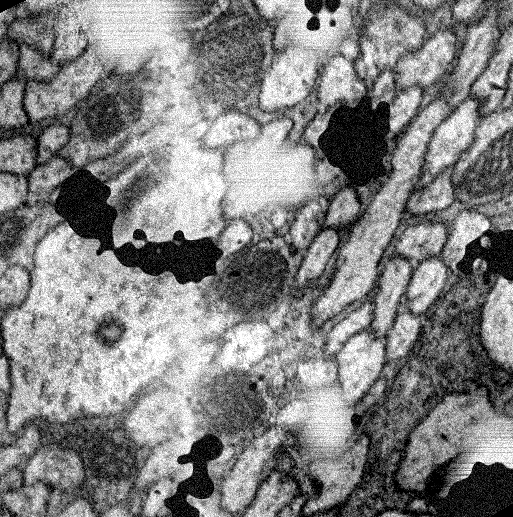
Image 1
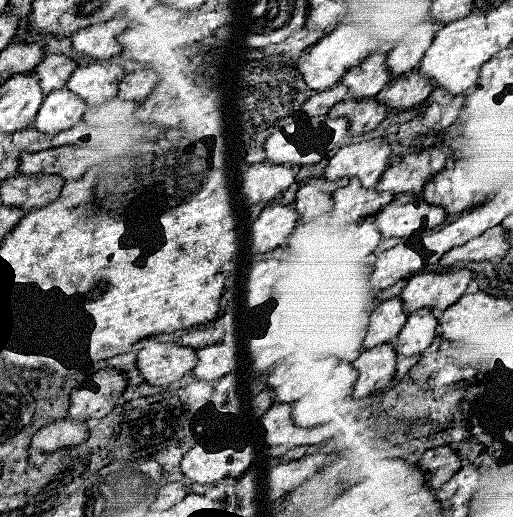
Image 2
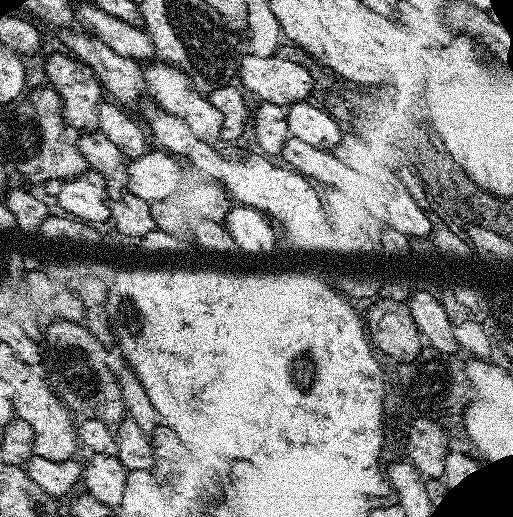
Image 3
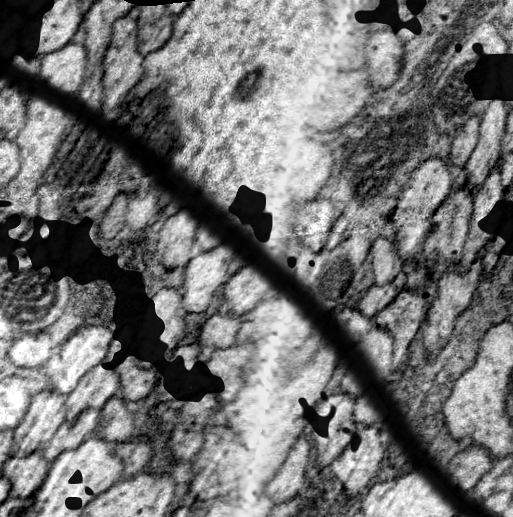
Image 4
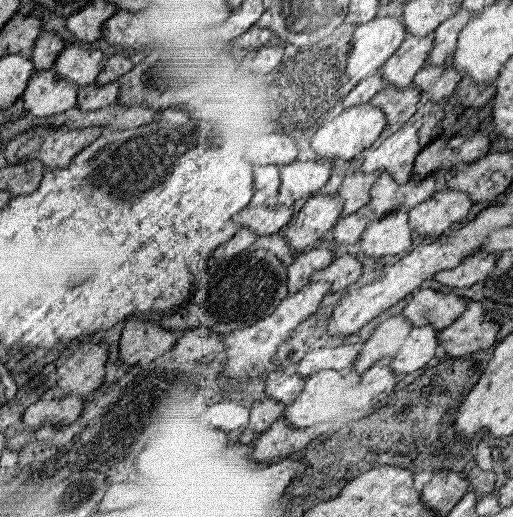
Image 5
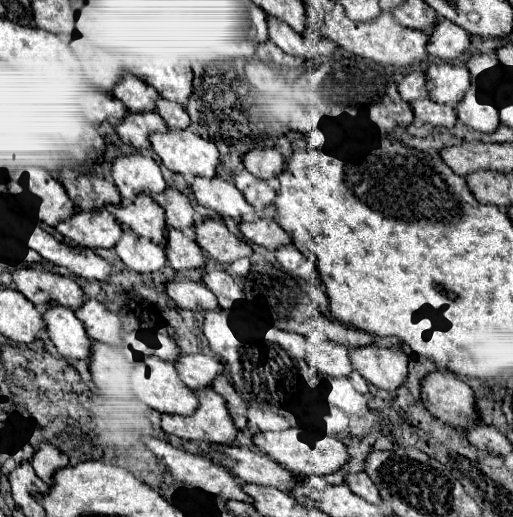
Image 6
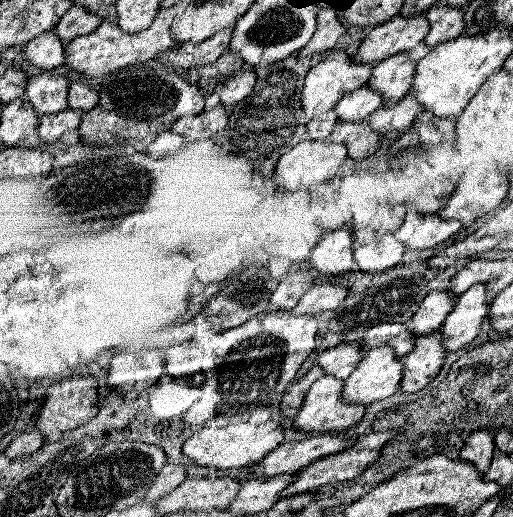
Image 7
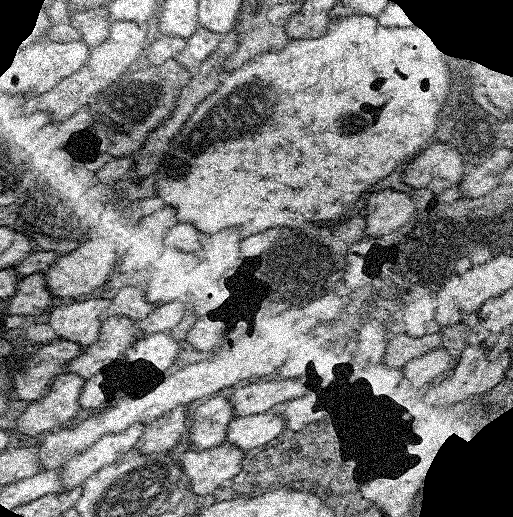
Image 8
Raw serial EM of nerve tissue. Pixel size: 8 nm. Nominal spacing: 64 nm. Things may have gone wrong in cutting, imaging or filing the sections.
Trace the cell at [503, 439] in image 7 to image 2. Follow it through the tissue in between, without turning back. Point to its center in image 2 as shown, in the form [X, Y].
[472, 453]

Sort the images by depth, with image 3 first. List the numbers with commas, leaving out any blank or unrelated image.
3, 1, 8, 5, 4, 2, 6, 7

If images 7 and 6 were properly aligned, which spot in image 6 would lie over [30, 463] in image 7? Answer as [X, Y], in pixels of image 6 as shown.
[492, 467]

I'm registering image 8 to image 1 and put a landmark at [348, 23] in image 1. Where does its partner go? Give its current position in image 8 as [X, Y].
[12, 327]

